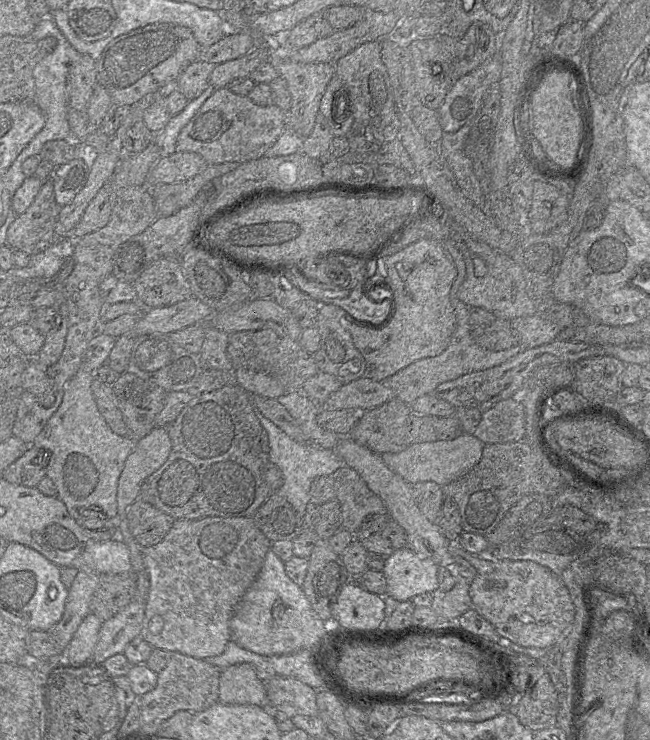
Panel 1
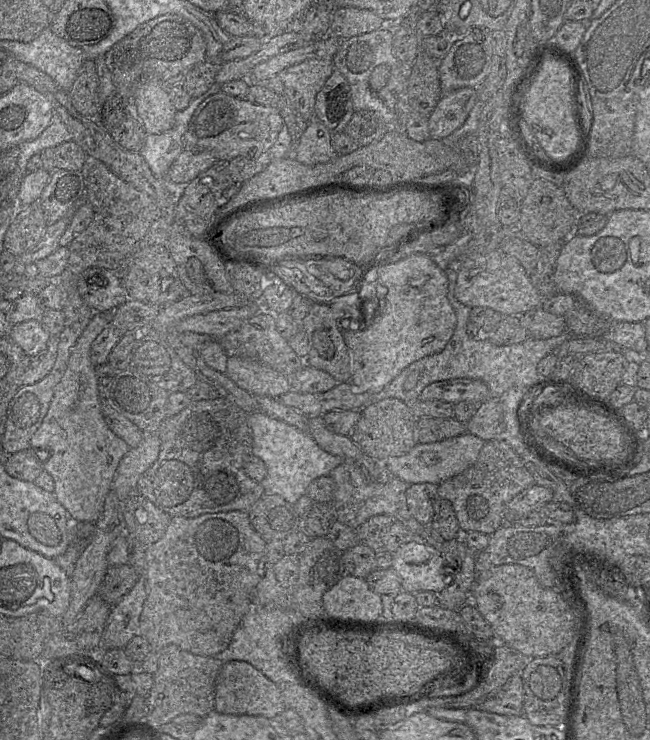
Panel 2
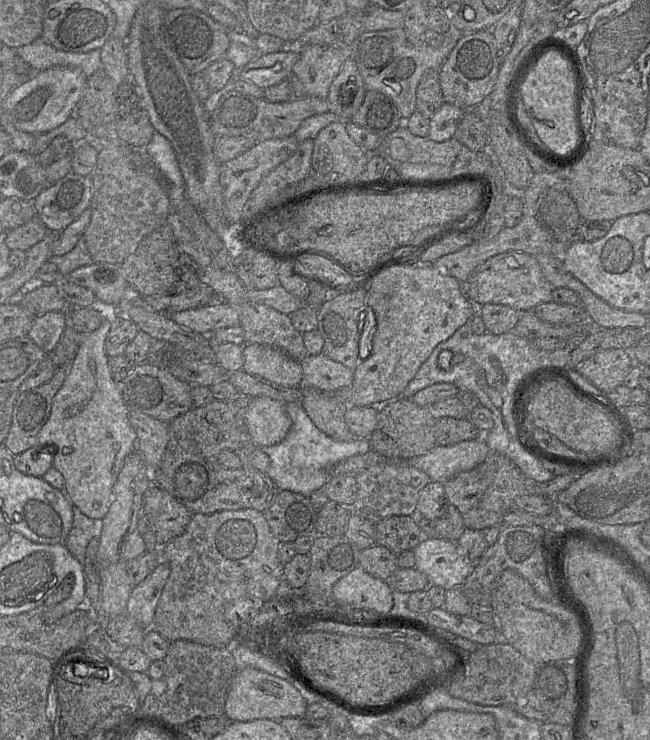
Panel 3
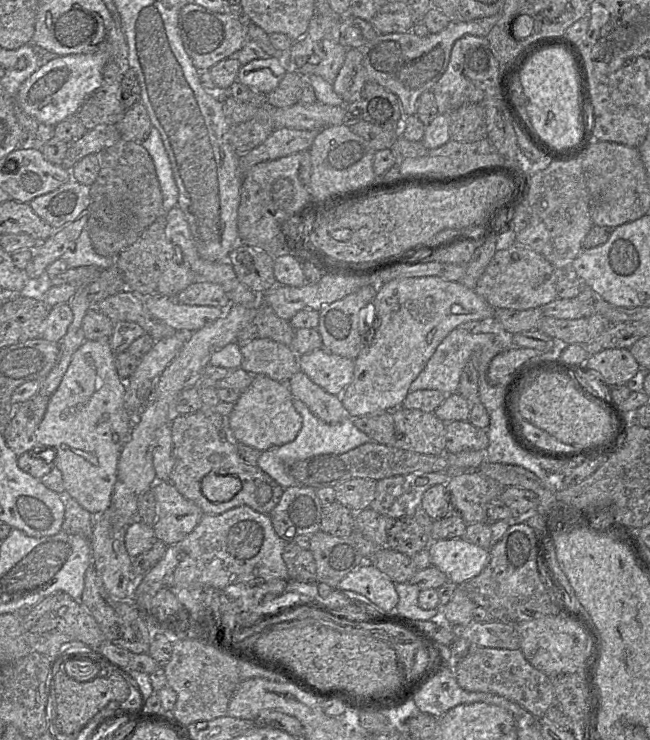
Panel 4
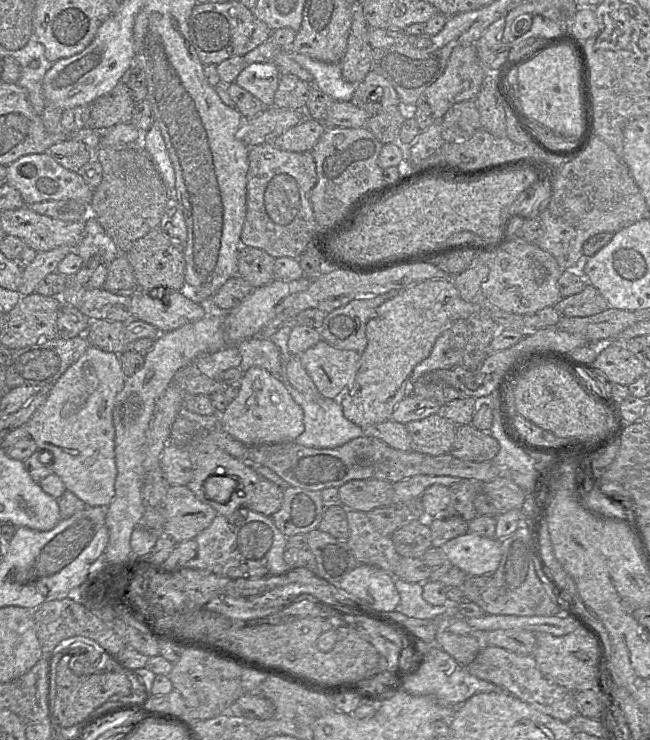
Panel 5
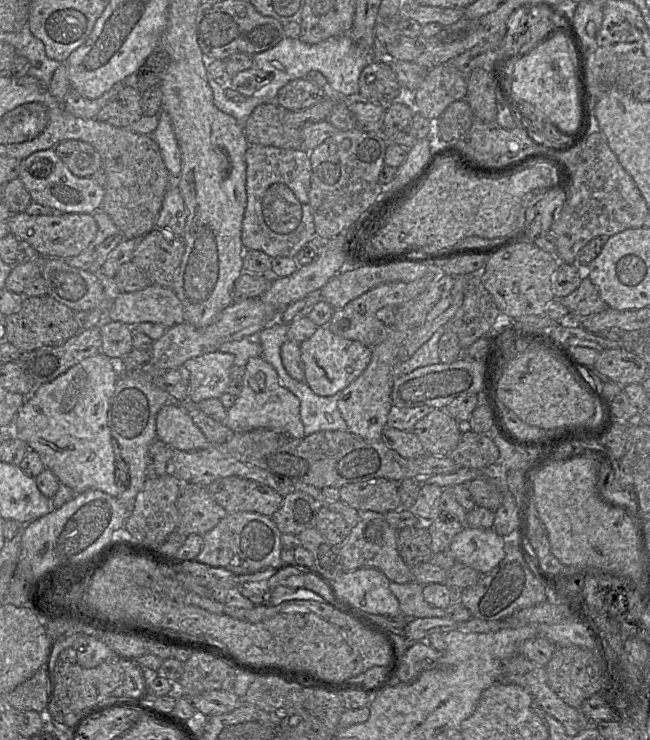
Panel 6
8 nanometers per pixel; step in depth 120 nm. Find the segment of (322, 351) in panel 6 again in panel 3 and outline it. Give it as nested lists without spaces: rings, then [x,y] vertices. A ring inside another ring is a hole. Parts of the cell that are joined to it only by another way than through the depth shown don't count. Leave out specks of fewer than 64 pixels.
[[[322,353],[307,356],[300,365],[305,387],[321,392],[335,392],[352,385],[353,370]]]

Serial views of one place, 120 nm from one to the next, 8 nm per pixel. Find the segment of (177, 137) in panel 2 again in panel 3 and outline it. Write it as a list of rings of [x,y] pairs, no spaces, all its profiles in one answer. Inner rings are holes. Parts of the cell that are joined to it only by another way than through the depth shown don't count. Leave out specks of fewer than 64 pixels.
[[[155,130],[152,140],[144,148],[144,151],[165,181],[172,187],[184,188],[184,179],[175,152],[166,137]]]

